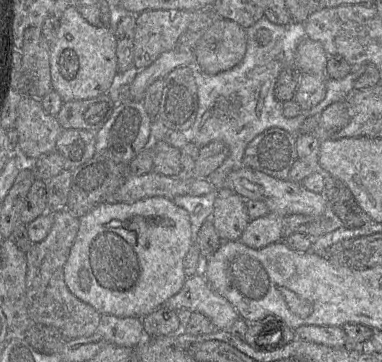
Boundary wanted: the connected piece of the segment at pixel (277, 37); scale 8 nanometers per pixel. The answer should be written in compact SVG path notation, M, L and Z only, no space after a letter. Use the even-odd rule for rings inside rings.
M263 16L246 29L246 34L245 56L234 68L217 74L208 74L200 69L195 69L199 108L195 122L188 133L189 141L191 140L200 148L214 141L224 142L229 147L229 155L222 165L206 178L216 191L204 196L182 195L172 199L177 206L185 209L190 215L192 243L197 243L203 223L211 219L217 192L227 188L227 176L243 167L244 153L251 141L270 128L280 128L297 135L307 117L320 115L330 105L344 101L354 88L352 73L342 79L328 78L326 96L318 105L309 111L303 111L294 118L286 118L283 115L283 103L275 98L274 89L279 74L285 68L294 65L296 49L306 36L304 23L290 22L279 25ZM260 29L269 31L268 43L259 43L255 40L255 34Z

